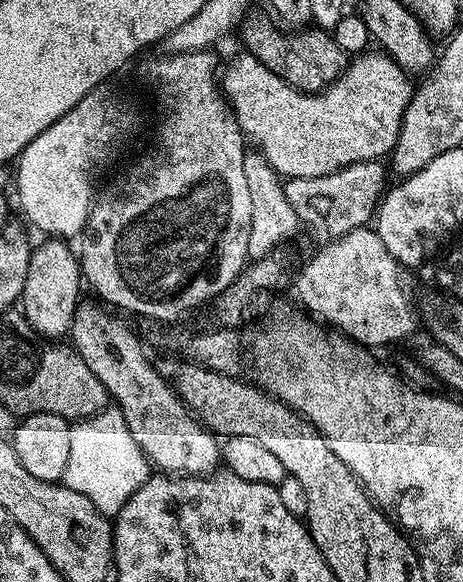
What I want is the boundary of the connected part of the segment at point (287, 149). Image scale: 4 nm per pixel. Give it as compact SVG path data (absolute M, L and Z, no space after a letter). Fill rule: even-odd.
M365 50L354 55L345 67L345 73L334 84L322 92L301 92L285 80L270 74L254 56L240 54L229 65L224 65L219 76L221 91L224 92L233 116L242 133L258 144L260 155L282 178L307 179L339 171L349 164L364 160L381 160L388 157L400 136L404 112L413 97L415 84L392 56L382 50Z

